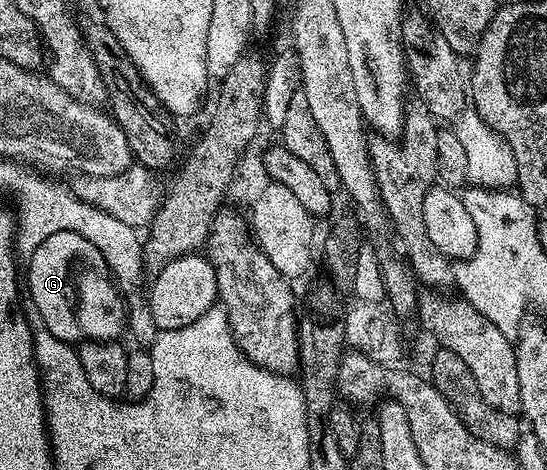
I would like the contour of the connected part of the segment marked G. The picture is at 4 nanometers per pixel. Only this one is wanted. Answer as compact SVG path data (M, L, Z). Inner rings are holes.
M75 230L47 236L27 259L29 298L41 317L40 325L70 344L108 342L127 330L126 299L111 275L107 260L92 237Z

